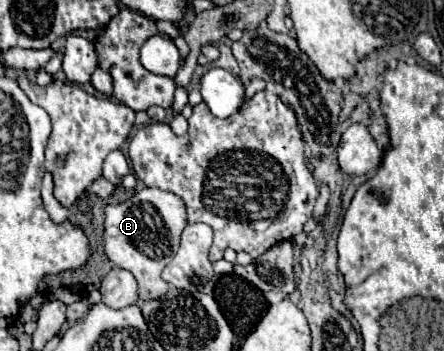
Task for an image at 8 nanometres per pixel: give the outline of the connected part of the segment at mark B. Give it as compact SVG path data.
M141 188L123 204L105 208L105 254L113 262L113 266L129 270L139 282L139 298L155 300L161 298L169 284L161 278L161 270L171 262L171 256L177 252L179 234L187 226L187 212L181 198L175 194L157 190L157 188Z

